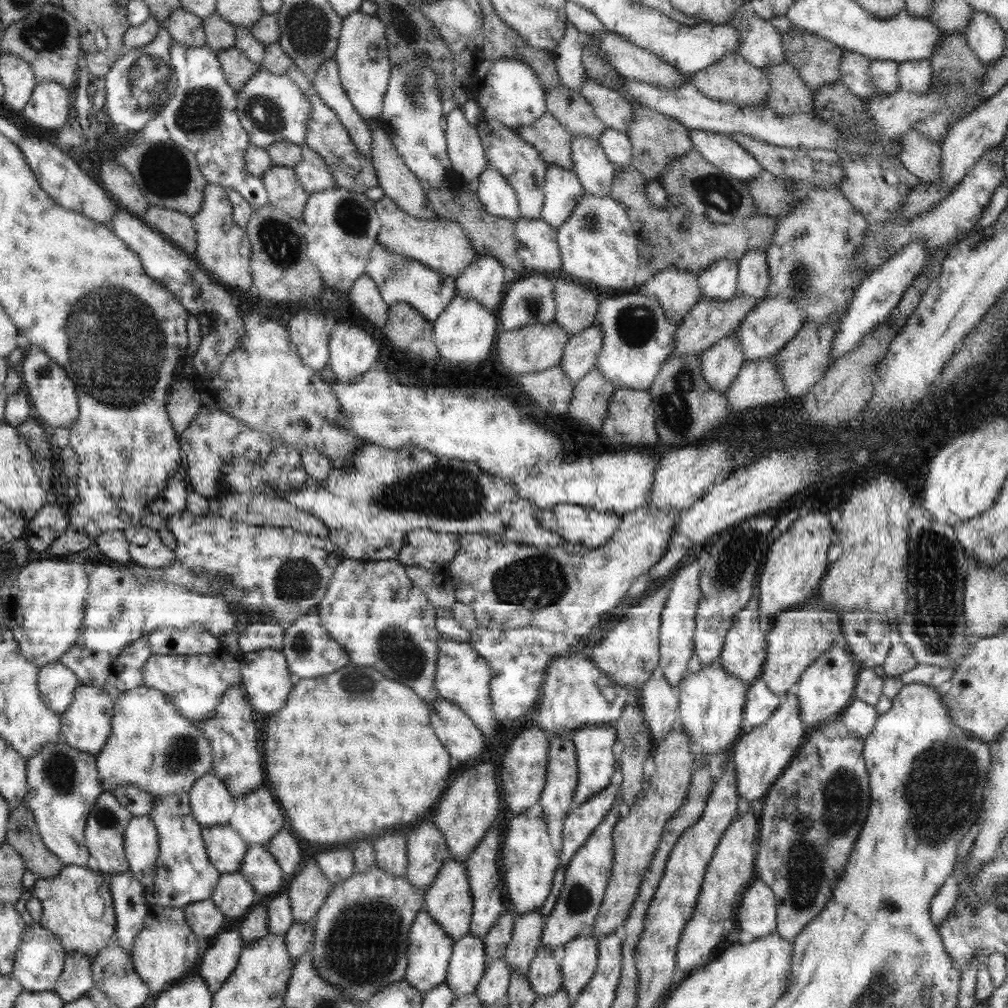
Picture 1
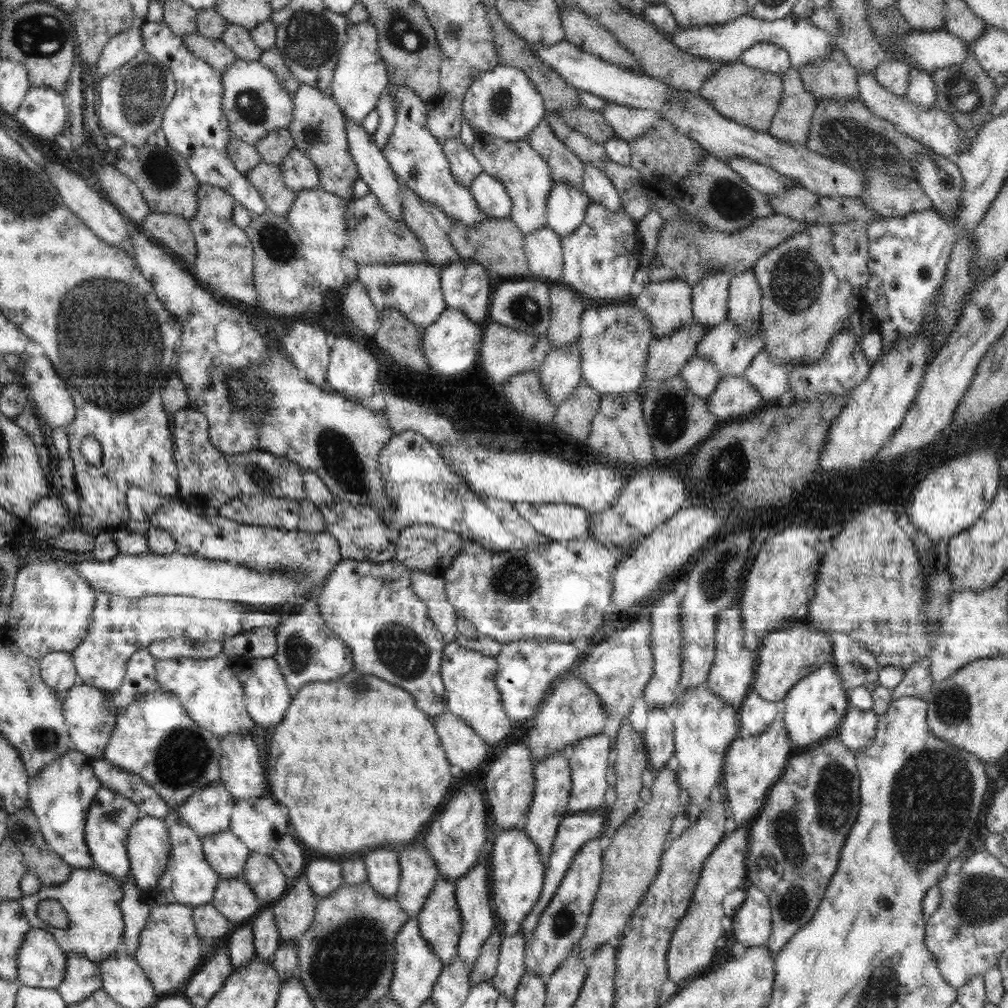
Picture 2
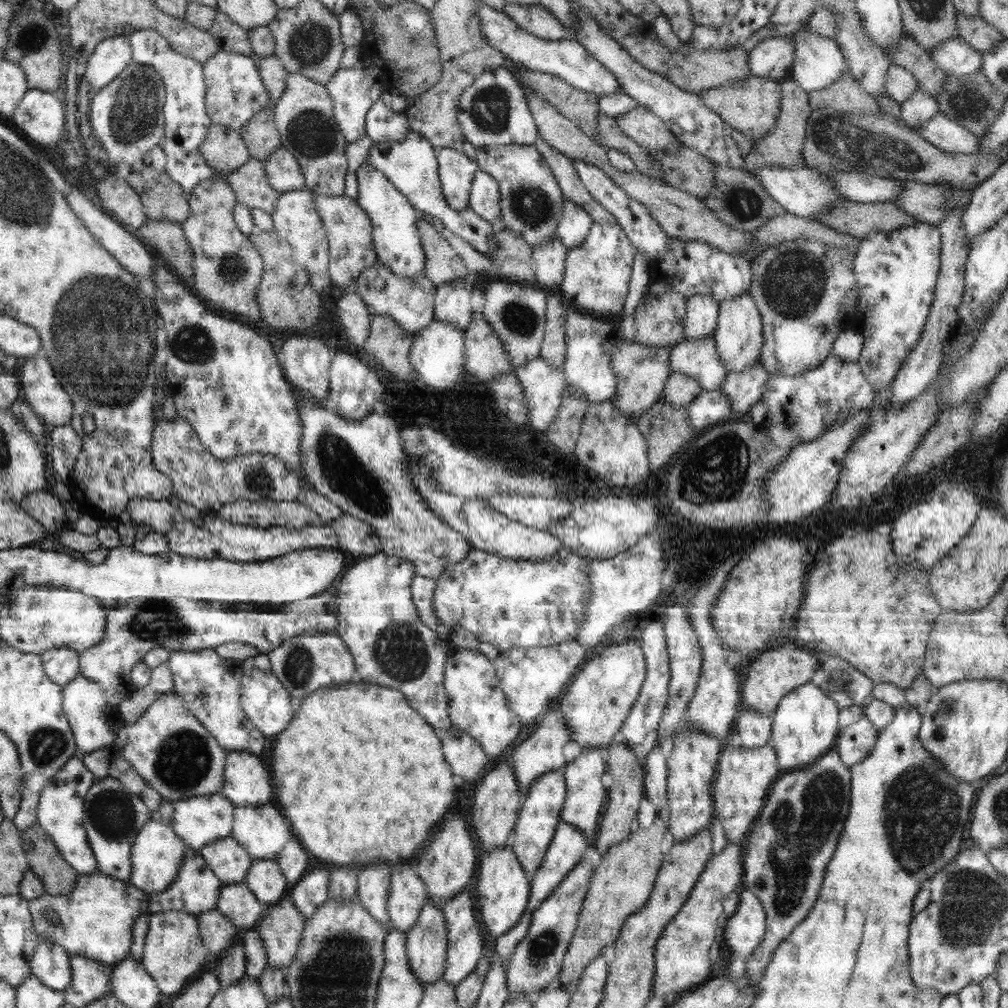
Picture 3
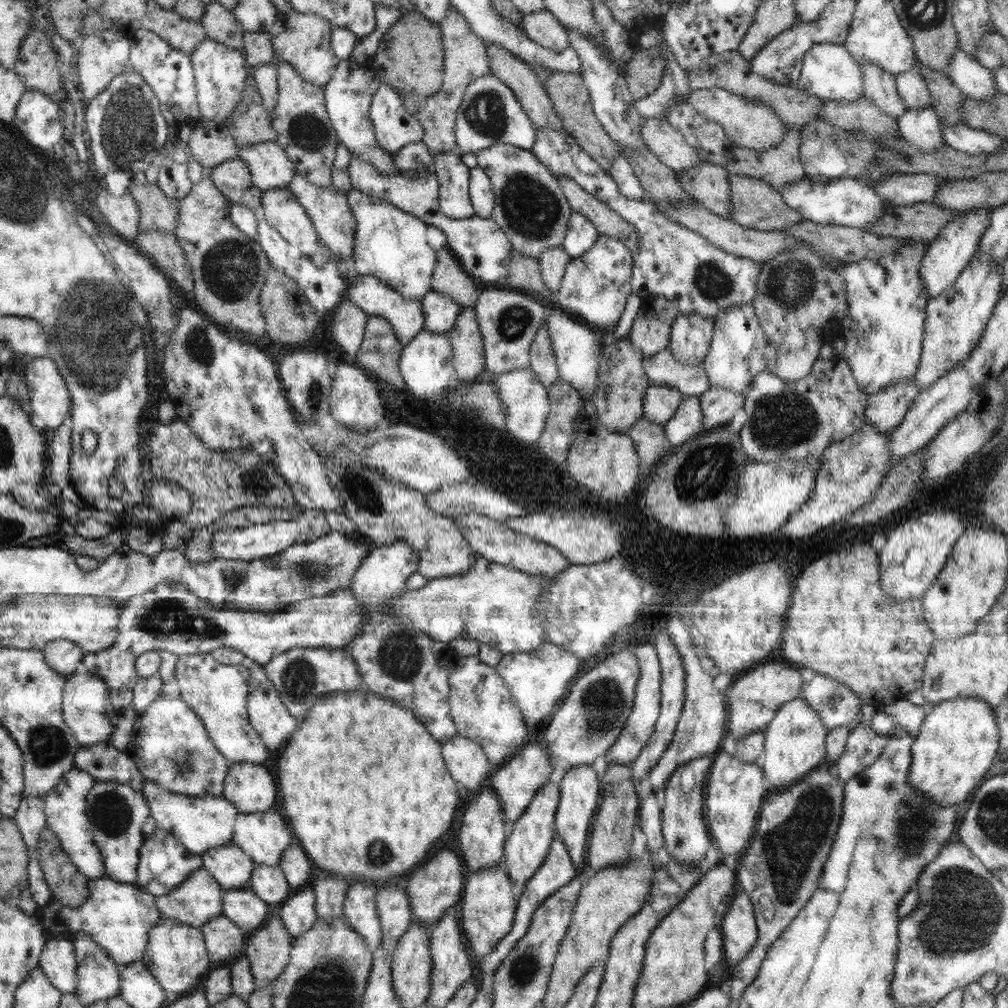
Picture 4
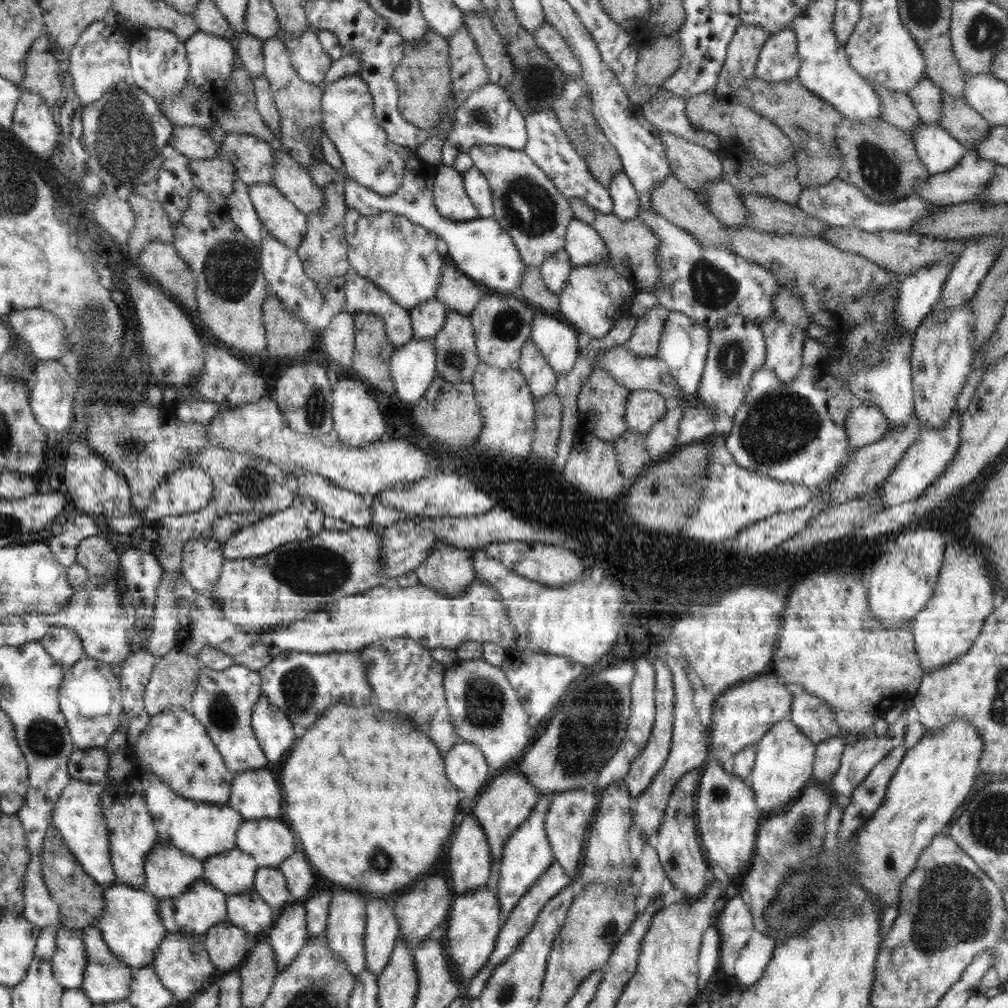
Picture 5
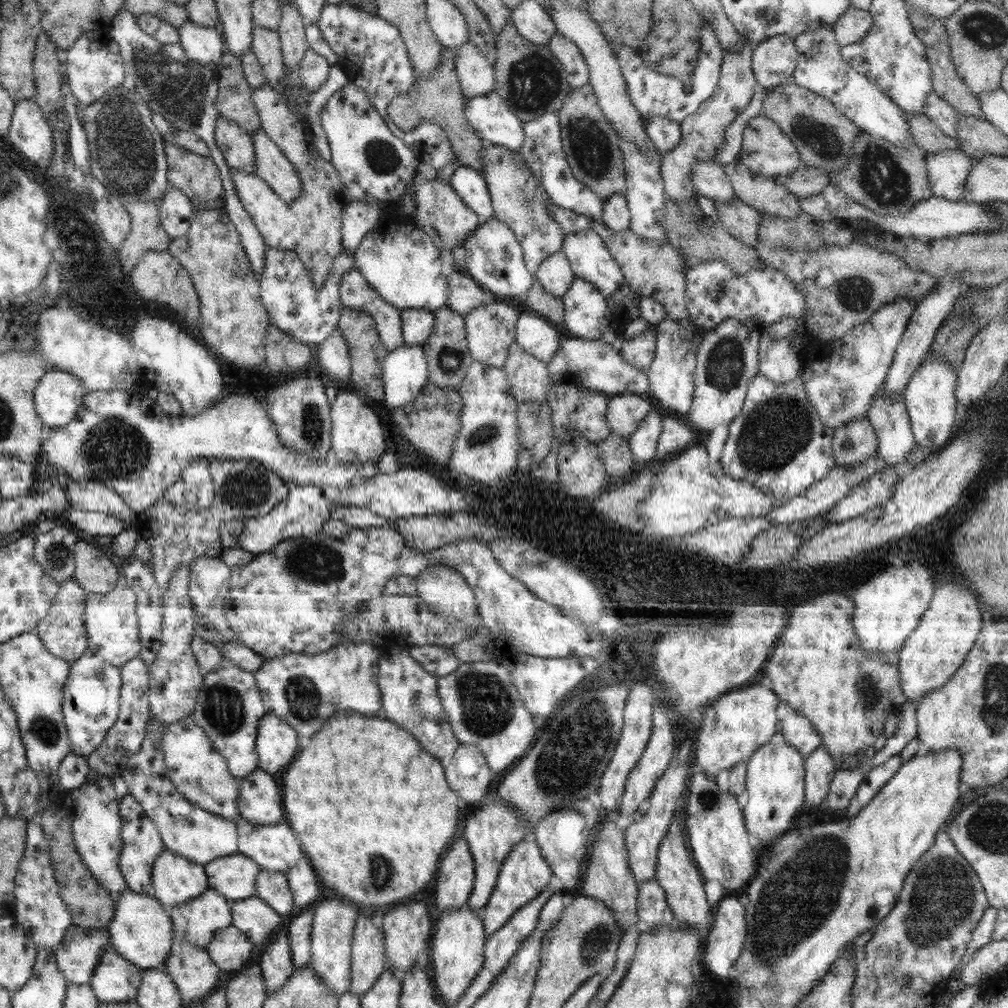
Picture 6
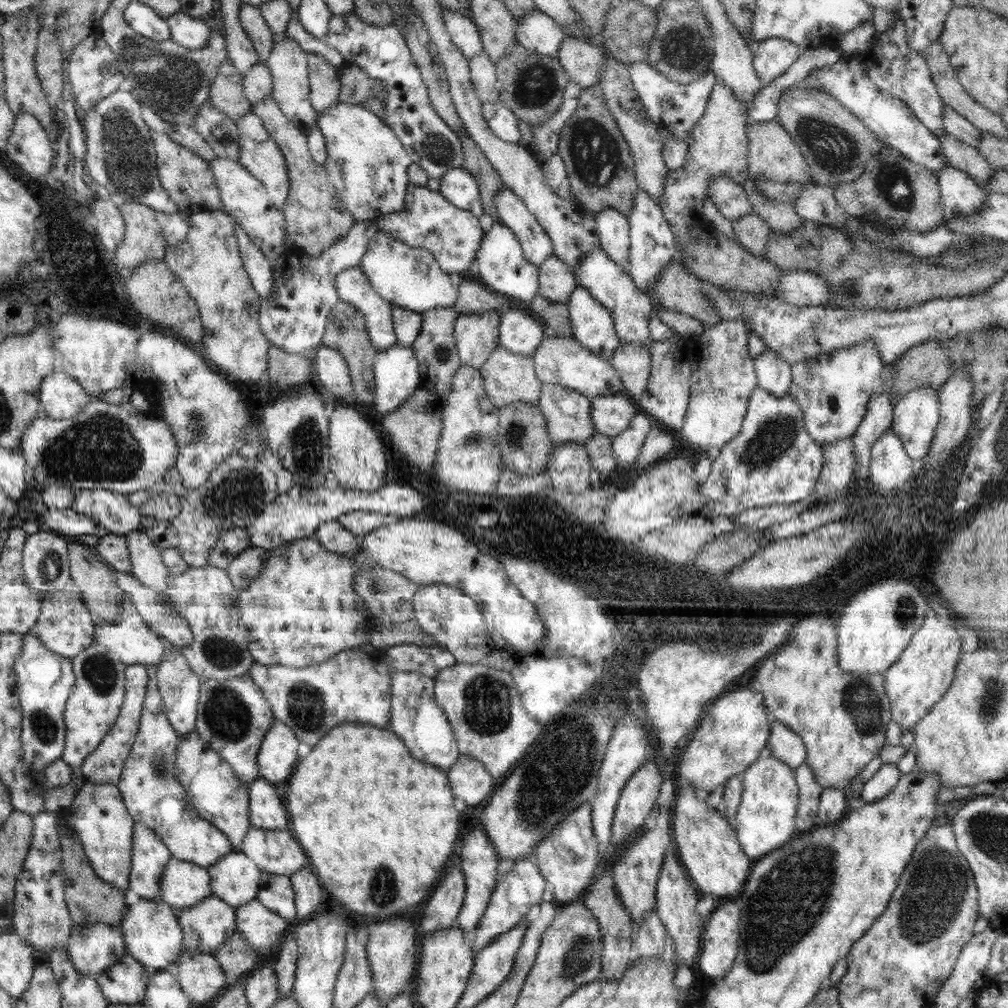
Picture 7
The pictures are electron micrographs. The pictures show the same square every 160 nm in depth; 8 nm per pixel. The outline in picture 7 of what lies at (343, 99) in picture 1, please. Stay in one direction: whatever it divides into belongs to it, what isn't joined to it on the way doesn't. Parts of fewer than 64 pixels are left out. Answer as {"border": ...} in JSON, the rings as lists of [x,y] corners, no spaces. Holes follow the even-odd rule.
{"border":[[[378,231],[371,239],[367,251],[362,257],[360,268],[368,277],[371,287],[392,305],[396,305],[406,310],[417,313],[434,309],[436,307],[452,308],[458,298],[457,286],[452,285],[448,274],[440,267],[436,259],[425,248],[416,248],[408,246],[403,242],[397,241],[389,234]]]}

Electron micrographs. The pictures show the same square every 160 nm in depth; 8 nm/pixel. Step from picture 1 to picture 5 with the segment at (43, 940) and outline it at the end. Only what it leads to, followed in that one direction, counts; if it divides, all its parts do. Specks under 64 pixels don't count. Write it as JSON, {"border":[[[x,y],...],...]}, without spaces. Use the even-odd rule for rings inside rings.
{"border":[[[60,926],[52,957],[51,967],[54,978],[65,989],[81,988],[86,965],[87,958],[81,929]]]}

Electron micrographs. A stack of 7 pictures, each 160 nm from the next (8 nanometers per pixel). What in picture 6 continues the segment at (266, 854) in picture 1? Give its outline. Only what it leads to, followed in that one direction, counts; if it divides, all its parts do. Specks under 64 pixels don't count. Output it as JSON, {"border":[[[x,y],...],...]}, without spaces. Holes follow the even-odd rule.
{"border":[[[260,869],[256,877],[255,894],[279,915],[286,916],[292,912],[293,894],[289,889],[285,873],[276,873]]]}

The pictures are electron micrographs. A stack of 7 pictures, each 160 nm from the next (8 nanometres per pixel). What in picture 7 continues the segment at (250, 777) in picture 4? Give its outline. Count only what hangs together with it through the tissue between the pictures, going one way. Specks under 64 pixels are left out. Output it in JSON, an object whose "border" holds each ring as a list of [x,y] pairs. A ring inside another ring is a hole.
{"border":[[[259,776],[247,786],[249,792],[250,825],[266,830],[287,829],[288,812],[276,787]]]}

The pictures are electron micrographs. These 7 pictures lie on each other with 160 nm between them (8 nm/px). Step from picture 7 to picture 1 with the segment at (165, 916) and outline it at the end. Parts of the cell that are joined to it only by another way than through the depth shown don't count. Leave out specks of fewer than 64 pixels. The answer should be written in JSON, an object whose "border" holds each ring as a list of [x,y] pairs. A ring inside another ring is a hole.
{"border":[[[63,865],[62,870],[54,878],[38,877],[34,886],[30,890],[25,890],[14,904],[27,926],[32,924],[32,917],[26,909],[26,902],[30,898],[38,898],[42,904],[40,926],[60,937],[66,951],[79,951],[93,958],[100,950],[113,943],[117,918],[109,886],[104,883],[100,870],[93,871],[87,866]],[[90,894],[98,894],[104,900],[104,914],[99,918],[91,918],[84,906],[84,900]]]}

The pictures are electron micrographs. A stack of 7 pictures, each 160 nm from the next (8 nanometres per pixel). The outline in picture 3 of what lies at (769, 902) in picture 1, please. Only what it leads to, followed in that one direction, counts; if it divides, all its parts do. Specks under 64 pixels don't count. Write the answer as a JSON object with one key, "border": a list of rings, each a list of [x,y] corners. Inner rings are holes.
{"border":[[[741,888],[738,890],[739,901],[734,914],[723,922],[721,932],[722,941],[730,946],[732,954],[740,956],[743,961],[747,961],[754,949],[762,942],[766,932],[766,915],[760,899],[752,894],[751,890]]]}

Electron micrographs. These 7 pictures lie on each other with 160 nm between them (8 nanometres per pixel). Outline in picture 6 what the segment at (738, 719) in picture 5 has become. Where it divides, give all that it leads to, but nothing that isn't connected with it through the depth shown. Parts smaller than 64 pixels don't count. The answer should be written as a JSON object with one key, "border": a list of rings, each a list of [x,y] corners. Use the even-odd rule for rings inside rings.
{"border":[[[764,686],[730,692],[703,709],[700,714],[700,730],[696,740],[693,764],[704,774],[714,778],[721,770],[734,768],[739,762],[749,760],[754,751],[764,746],[780,730],[777,706],[780,699]]]}

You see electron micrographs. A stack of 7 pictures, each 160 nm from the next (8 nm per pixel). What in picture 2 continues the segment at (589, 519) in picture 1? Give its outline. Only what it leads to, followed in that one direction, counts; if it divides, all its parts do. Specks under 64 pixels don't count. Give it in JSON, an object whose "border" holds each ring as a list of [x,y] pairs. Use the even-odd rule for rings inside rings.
{"border":[[[515,502],[513,507],[534,530],[551,541],[588,539],[591,513],[579,506]]]}

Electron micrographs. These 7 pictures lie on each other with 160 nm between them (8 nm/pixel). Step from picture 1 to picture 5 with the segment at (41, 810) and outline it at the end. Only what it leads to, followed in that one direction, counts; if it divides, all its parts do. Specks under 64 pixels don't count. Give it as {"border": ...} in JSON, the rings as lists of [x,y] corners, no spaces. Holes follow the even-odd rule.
{"border":[[[71,778],[52,811],[52,825],[62,836],[62,842],[72,850],[72,854],[80,862],[84,872],[89,874],[101,887],[112,886],[116,883],[111,863],[108,829],[104,824],[100,802],[102,791],[105,789],[106,786],[100,783]]]}

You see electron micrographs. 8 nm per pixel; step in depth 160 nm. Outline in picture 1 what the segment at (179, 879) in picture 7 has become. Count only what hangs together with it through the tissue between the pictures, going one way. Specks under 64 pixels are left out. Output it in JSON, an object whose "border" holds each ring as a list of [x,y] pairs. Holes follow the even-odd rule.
{"border":[[[148,815],[133,816],[123,835],[129,871],[145,887],[152,886],[159,860],[159,838],[156,827]]]}

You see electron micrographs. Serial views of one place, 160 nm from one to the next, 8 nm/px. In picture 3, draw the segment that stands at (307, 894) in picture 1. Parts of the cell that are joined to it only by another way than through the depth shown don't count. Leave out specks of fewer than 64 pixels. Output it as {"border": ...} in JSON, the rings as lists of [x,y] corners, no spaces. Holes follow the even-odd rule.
{"border":[[[291,898],[282,899],[267,908],[254,927],[262,938],[267,967],[286,968],[293,961],[305,922],[306,918],[300,914]]]}

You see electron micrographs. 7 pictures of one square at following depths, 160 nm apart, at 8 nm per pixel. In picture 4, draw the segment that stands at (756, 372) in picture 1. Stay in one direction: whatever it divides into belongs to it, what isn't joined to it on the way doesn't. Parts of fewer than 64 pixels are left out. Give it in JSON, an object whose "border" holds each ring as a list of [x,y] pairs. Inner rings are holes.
{"border":[[[687,397],[675,410],[672,418],[663,425],[664,432],[672,449],[684,441],[703,433],[703,414],[699,397]]]}

